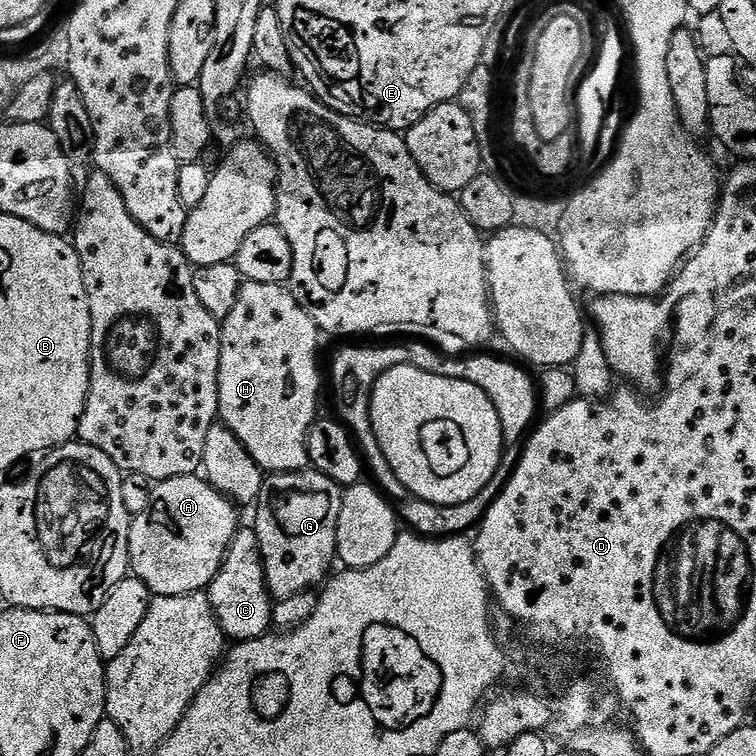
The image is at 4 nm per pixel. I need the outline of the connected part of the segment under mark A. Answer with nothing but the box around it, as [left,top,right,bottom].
[128,475,242,596]

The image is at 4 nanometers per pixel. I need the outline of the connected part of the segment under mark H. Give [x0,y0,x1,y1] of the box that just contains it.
[218,282,322,473]

